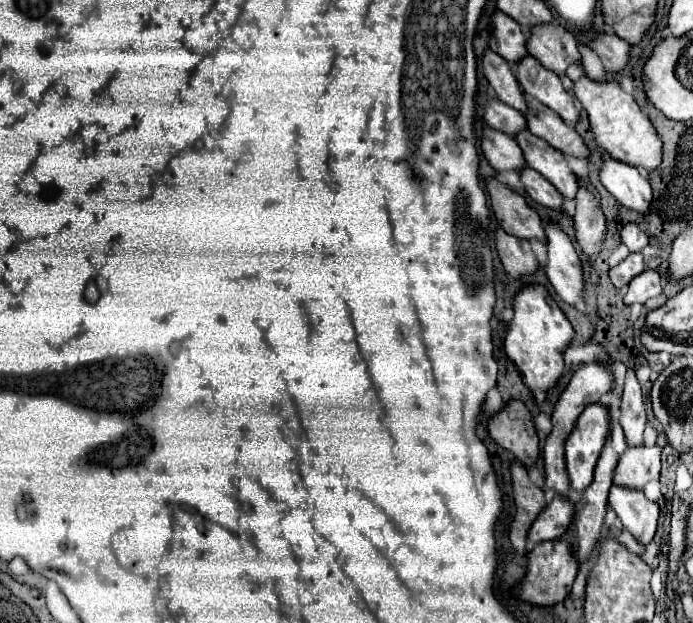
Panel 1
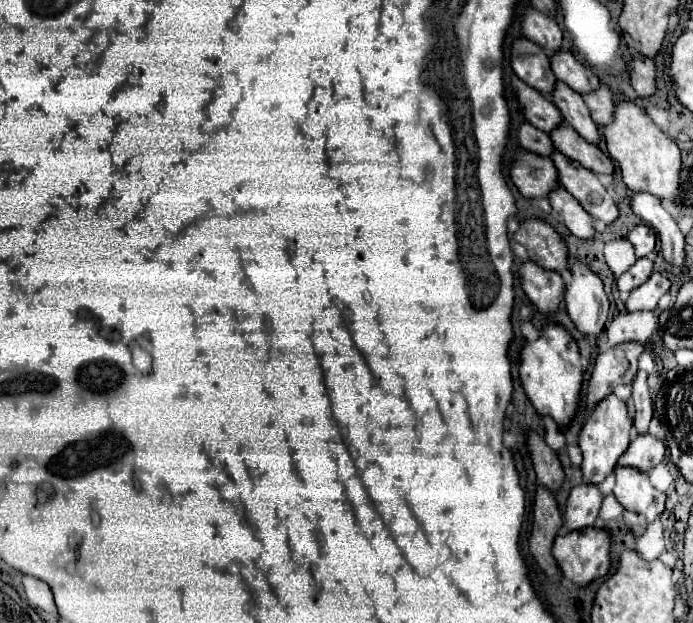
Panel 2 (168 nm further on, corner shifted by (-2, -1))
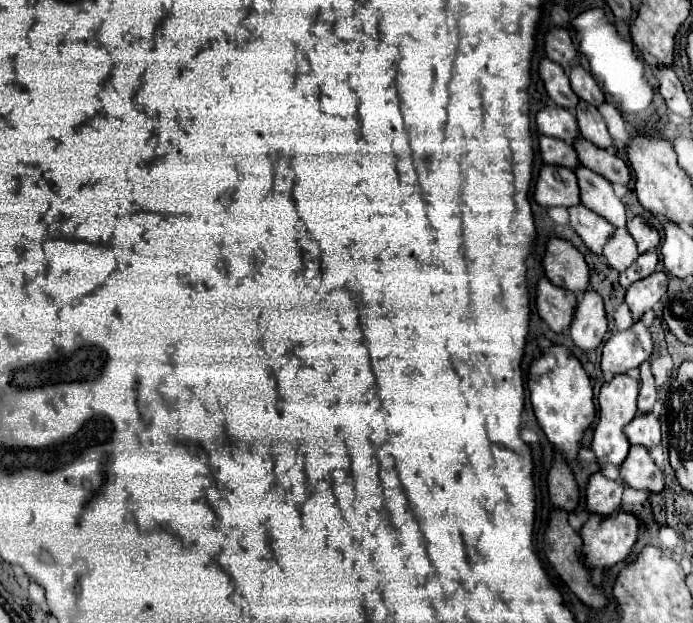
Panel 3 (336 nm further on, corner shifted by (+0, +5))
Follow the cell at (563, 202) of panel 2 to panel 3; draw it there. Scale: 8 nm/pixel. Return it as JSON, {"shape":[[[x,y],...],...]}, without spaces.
{"shape":[[[585,206],[569,208],[571,226],[593,254],[601,254],[607,240],[615,234],[615,226]]]}

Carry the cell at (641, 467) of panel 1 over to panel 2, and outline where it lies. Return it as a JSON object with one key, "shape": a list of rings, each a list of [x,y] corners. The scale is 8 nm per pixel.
{"shape":[[[641,434],[629,444],[627,452],[623,452],[617,466],[629,466],[639,472],[649,472],[651,468],[663,462],[663,456],[665,456],[665,444],[649,434]]]}

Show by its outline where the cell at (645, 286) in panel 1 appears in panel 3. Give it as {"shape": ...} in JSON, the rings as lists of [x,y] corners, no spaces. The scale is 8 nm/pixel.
{"shape":[[[653,272],[649,278],[639,280],[627,288],[625,302],[629,304],[635,322],[663,298],[667,292],[667,282],[669,278],[665,272]]]}

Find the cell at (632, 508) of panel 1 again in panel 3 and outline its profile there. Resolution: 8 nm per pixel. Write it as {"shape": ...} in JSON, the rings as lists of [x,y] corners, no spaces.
{"shape":[[[631,446],[629,456],[621,464],[621,478],[627,486],[635,490],[649,490],[649,492],[661,492],[665,482],[661,470],[655,466],[649,450],[645,446]]]}

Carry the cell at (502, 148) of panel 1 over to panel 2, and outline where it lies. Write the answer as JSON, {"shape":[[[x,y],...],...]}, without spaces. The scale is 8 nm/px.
{"shape":[[[527,150],[513,152],[509,176],[517,190],[527,198],[547,196],[555,186],[559,186],[553,162],[547,156],[531,154]]]}

